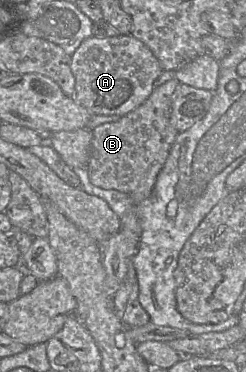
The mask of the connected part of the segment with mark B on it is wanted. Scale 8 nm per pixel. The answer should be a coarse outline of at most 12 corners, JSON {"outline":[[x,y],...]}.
{"outline":[[173,78],[92,130],[93,185],[151,195],[179,134]]}

